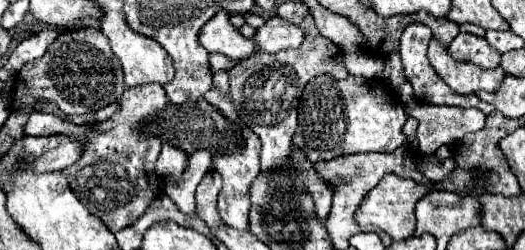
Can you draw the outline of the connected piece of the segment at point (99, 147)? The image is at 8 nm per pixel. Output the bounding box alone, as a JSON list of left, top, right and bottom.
[25,83,167,233]

